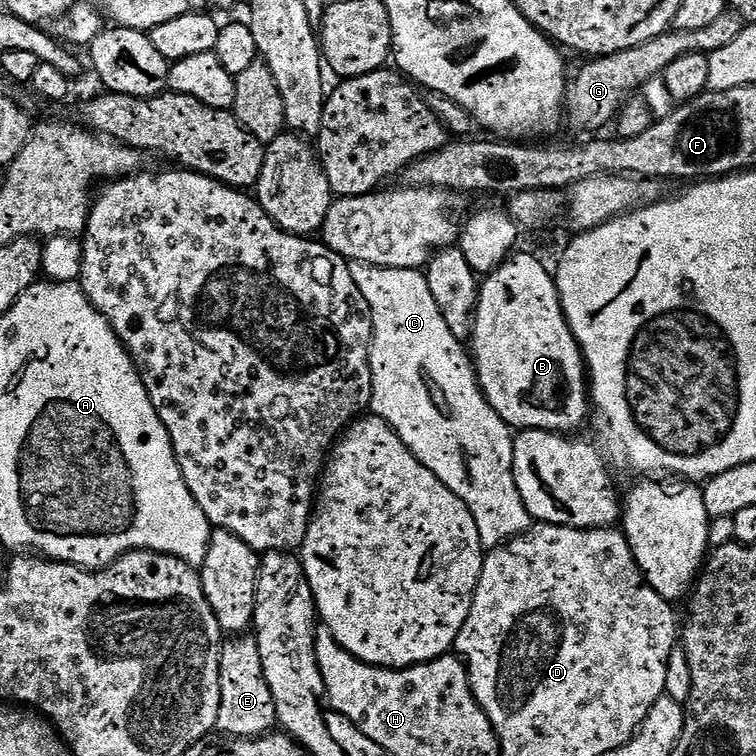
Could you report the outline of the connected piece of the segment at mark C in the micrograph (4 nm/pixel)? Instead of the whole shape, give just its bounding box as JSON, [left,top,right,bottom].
[348,263,534,550]

